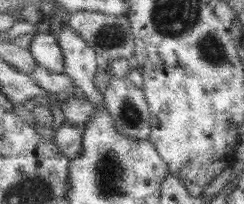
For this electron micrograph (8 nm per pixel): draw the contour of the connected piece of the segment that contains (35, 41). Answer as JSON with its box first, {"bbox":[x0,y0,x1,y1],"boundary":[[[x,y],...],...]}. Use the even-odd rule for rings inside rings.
{"bbox":[30,32,65,73],"boundary":[[[37,32],[32,39],[30,51],[41,66],[56,73],[65,72],[65,57],[57,37],[50,32]]]}

